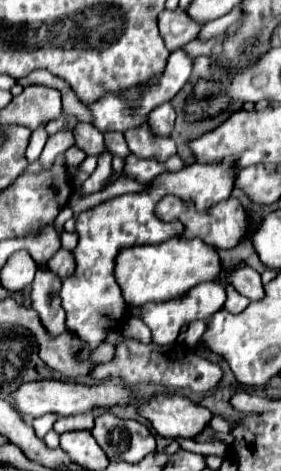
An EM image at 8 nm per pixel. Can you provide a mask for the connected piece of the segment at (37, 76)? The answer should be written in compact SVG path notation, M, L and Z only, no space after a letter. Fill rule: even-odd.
M38 69L30 73L28 76L18 79L17 82L25 86L26 82L30 81L32 83L43 84L47 87L57 89L57 87L59 88L60 80L63 79L52 75L45 69Z

